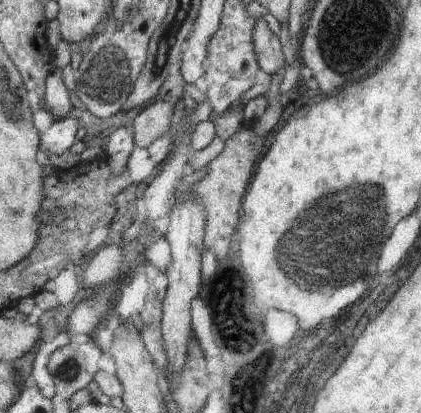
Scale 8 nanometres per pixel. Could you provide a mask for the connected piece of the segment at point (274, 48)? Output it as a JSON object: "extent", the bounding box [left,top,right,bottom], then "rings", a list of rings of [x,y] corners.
{"extent":[253,22,285,77],"rings":[[[257,22],[253,30],[253,46],[261,76],[270,77],[285,67],[280,38],[275,36],[265,22]]]}

